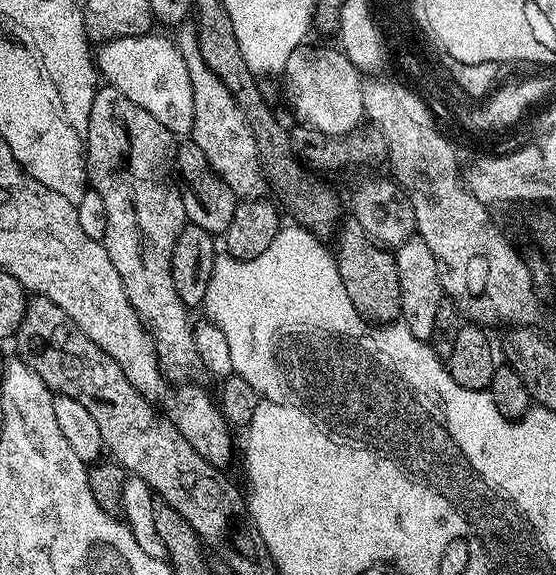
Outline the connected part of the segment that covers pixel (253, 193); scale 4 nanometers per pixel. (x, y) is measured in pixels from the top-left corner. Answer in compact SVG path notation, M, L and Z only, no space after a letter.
M181 25L176 28L175 42L183 61L187 65L187 73L191 77L193 90L193 129L192 142L207 157L211 169L231 188L238 197L261 197L266 194L267 184L265 172L261 169L261 158L255 145L255 137L251 125L245 120L245 114L237 99L219 81L219 77L203 61L203 53L199 51L197 28L193 25Z

